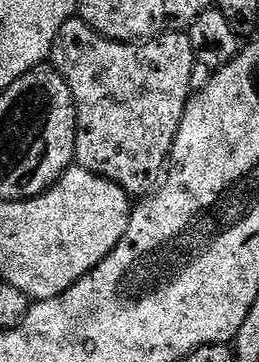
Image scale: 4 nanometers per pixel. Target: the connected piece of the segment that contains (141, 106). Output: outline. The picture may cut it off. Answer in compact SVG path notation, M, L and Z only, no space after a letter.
M73 19L65 23L60 28L58 35L56 36L56 43L54 46L54 65L60 74L66 79L66 83L70 87L70 91L74 95L76 100L76 119L78 122L78 128L76 131L76 160L75 164L81 169L90 171L94 175L99 177L105 177L110 179L118 187L122 187L132 199L144 199L149 195L155 194L158 186L161 184L162 178L165 176L166 170L170 165L170 158L172 156L172 150L176 148L176 136L180 130L180 124L184 118L184 112L188 106L188 99L193 92L194 85L180 85L180 91L114 91L114 59L106 53L106 51L98 51L96 43L90 41L88 32L91 27L84 22L83 19Z

